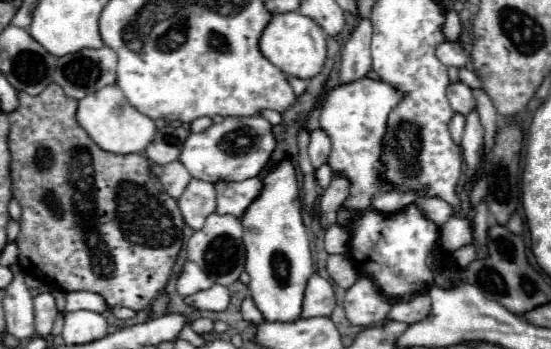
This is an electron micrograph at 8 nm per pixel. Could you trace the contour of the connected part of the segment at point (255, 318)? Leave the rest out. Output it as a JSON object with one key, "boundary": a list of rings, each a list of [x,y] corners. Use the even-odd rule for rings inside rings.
{"boundary":[[[243,299],[243,303],[241,303],[241,315],[243,315],[243,319],[245,321],[249,321],[251,325],[259,325],[259,323],[263,323],[265,319],[263,319],[263,315],[259,313],[259,309],[255,307],[255,303],[253,303],[253,299]]]}

